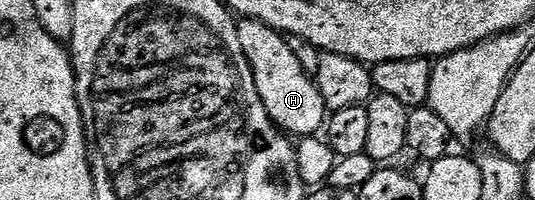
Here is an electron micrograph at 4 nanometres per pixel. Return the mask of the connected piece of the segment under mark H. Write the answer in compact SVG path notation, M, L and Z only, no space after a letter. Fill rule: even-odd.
M253 18L238 21L237 31L239 44L243 44L243 52L255 76L255 88L259 88L263 108L267 108L273 125L289 136L316 135L327 122L323 96L319 96L317 83L310 74L303 72L303 64L295 60L295 52L291 52L288 41L278 31Z

